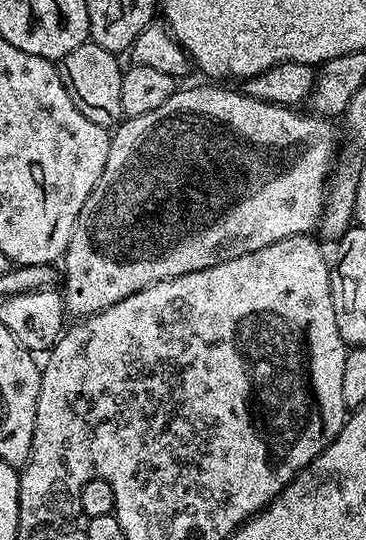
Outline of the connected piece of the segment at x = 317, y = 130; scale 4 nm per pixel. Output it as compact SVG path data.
M224 85L208 86L212 87L188 87L185 91L184 88L177 89L166 102L158 105L158 109L125 118L111 132L106 169L102 169L102 177L98 177L98 185L94 185L94 193L86 197L86 205L82 205L82 213L78 213L74 233L70 233L70 245L62 260L62 266L65 267L62 294L69 316L93 315L130 297L130 293L138 293L146 289L151 283L173 279L182 273L194 273L198 269L218 265L227 259L254 253L254 249L274 245L274 241L282 241L286 237L295 235L306 235L317 230L322 214L322 194L330 166L334 161L332 149L336 145L336 127L332 123L335 122L331 118L315 113L303 115L300 109L258 101L254 97L245 95L240 89L227 91L224 88L227 86Z

